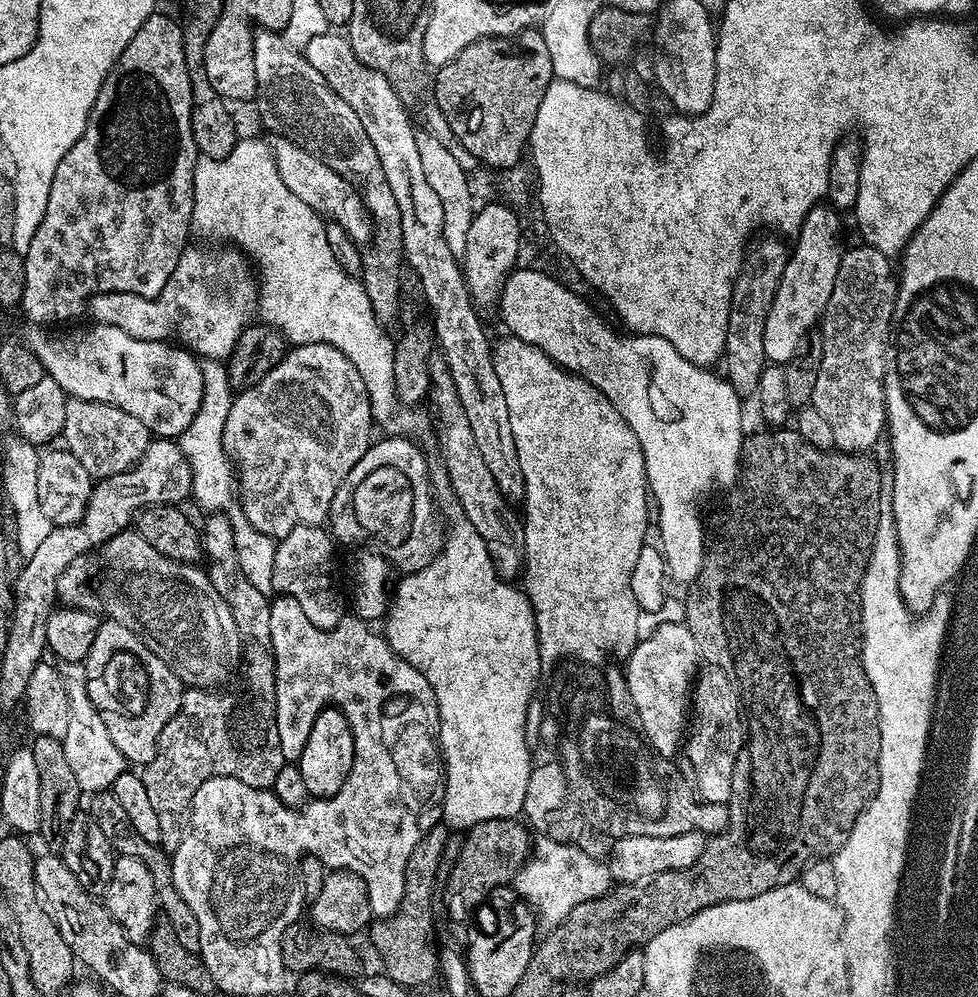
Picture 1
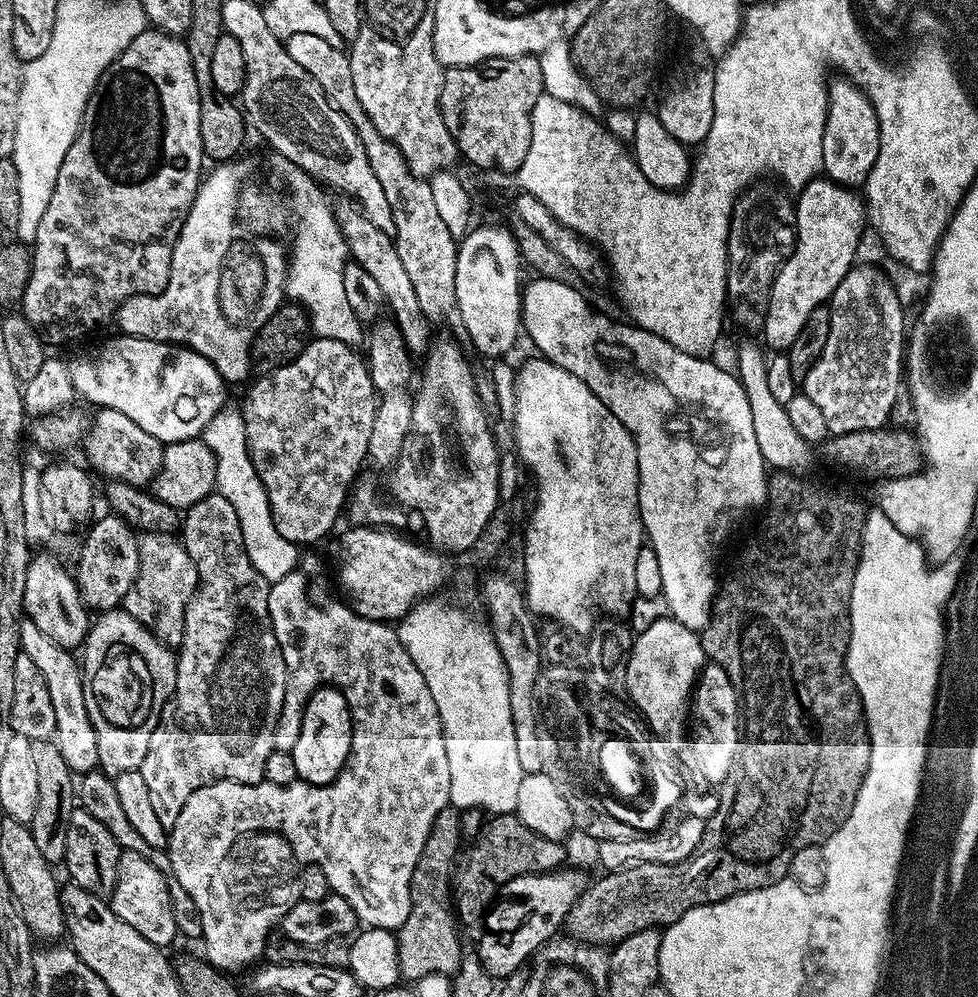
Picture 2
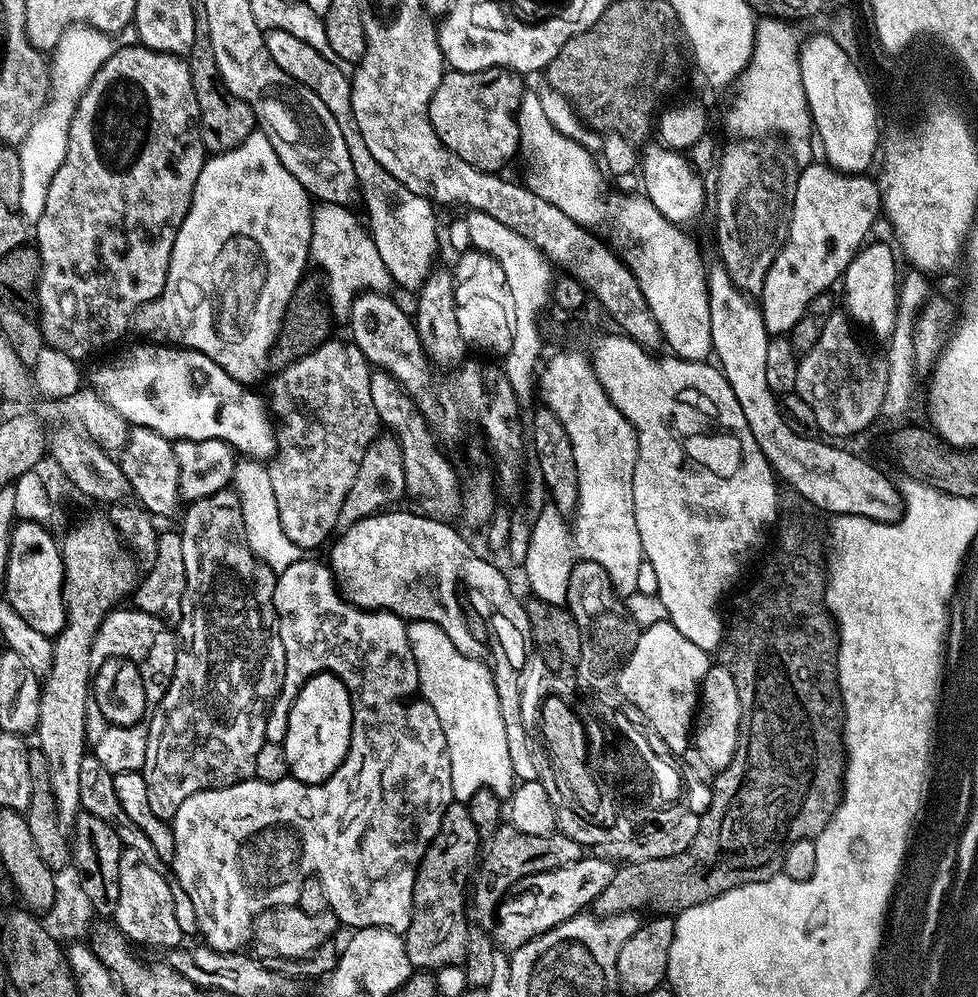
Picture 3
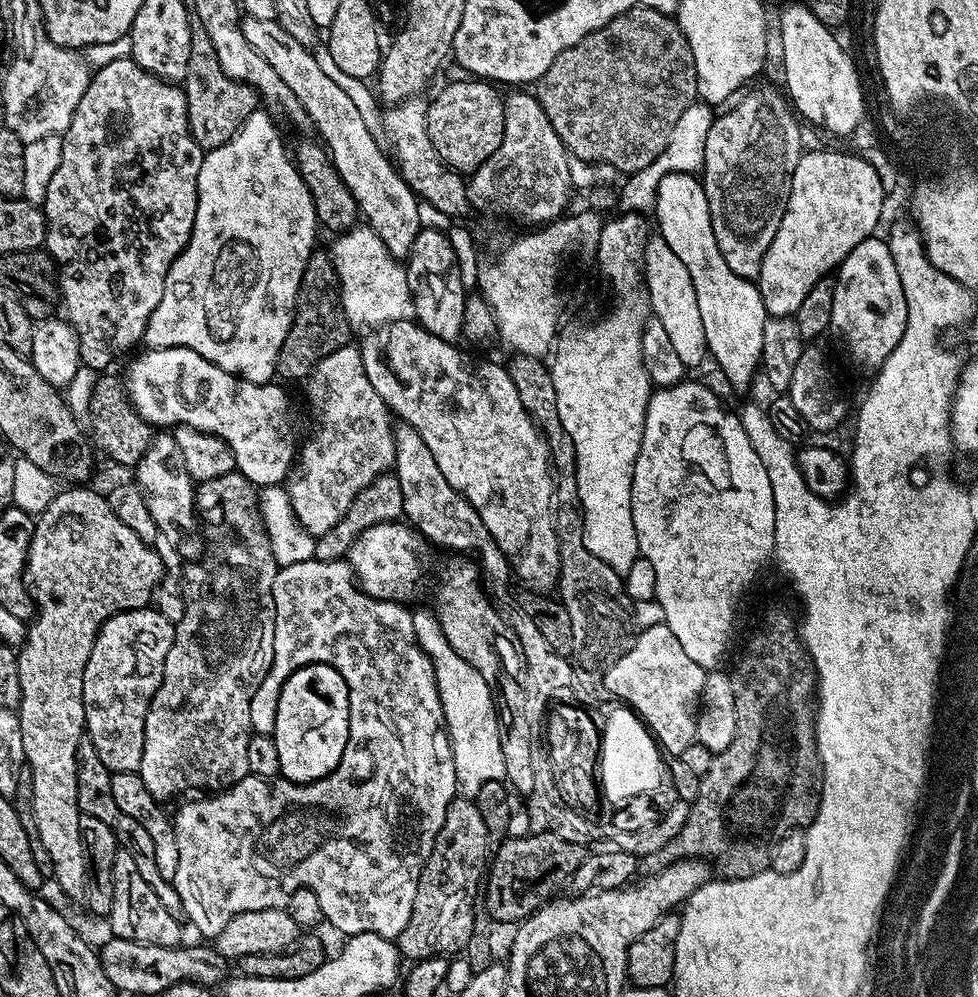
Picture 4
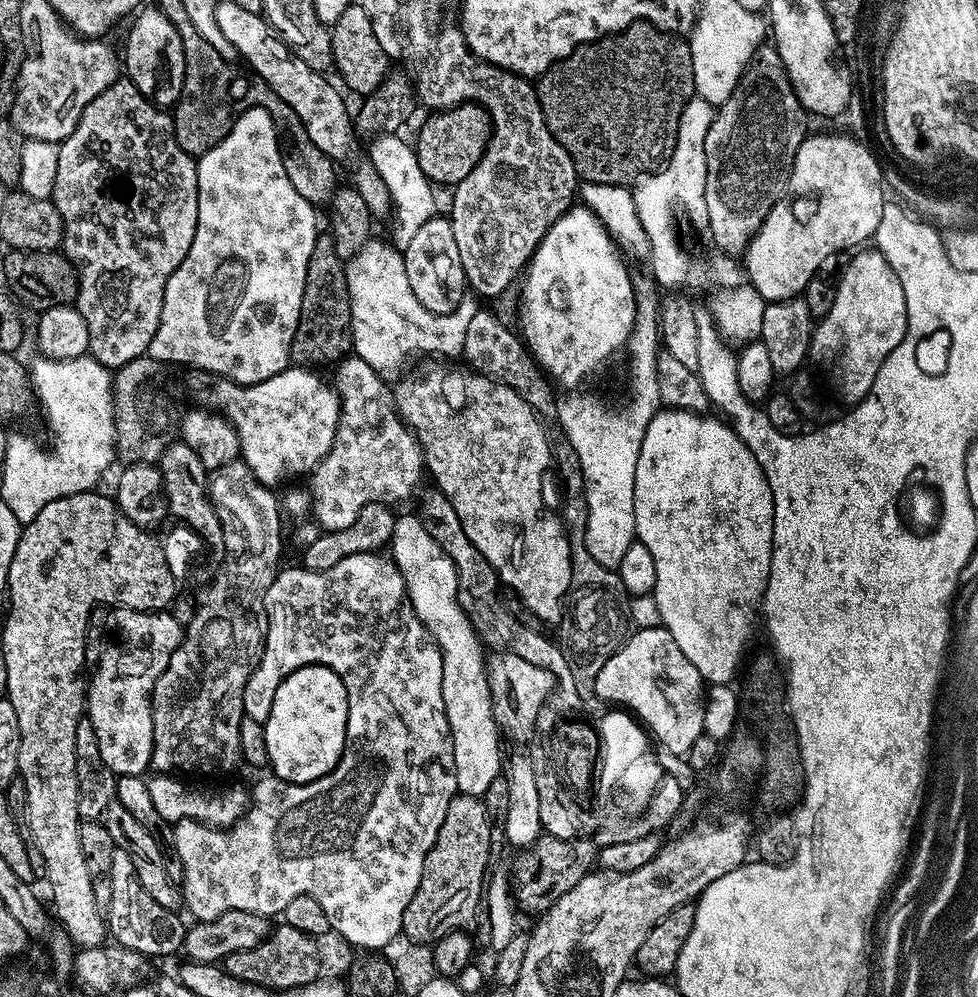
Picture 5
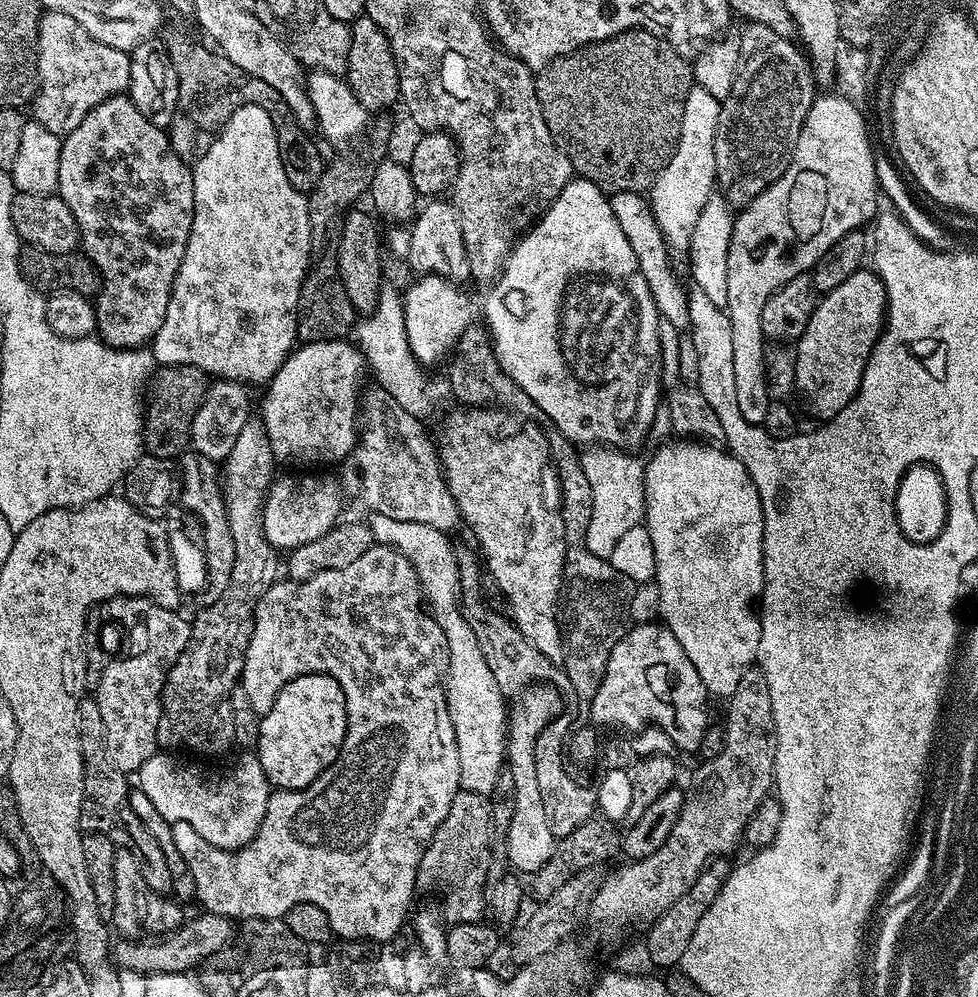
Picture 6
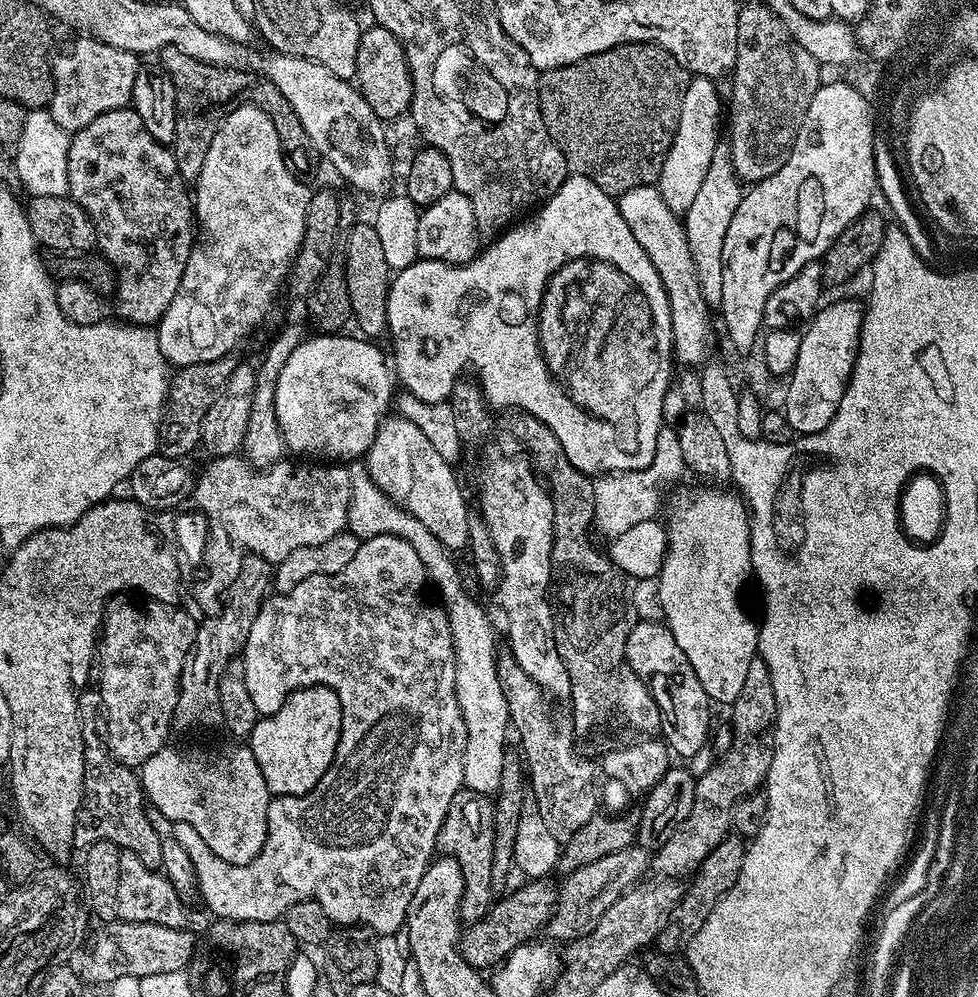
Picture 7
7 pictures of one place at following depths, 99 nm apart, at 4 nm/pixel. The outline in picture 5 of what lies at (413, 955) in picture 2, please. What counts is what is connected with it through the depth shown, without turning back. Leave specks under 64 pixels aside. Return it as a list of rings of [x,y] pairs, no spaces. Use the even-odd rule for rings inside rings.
[[[458,794],[450,806],[446,806],[446,818],[442,818],[442,826],[438,830],[438,838],[434,838],[434,846],[430,846],[430,854],[426,854],[418,890],[414,898],[410,898],[410,906],[406,906],[406,914],[402,918],[402,933],[406,938],[419,946],[431,946],[446,934],[462,932],[475,925],[476,910],[481,907],[486,877],[490,872],[491,821],[484,801],[479,796]]]

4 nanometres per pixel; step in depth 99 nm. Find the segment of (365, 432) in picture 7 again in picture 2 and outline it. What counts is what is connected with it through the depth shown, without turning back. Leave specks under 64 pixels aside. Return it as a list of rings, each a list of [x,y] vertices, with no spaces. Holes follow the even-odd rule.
[[[116,334],[113,340],[108,340],[89,352],[78,353],[73,360],[67,361],[67,365],[74,390],[81,401],[89,400],[96,404],[97,409],[109,408],[118,410],[118,414],[126,414],[130,422],[138,422],[138,426],[142,426],[146,434],[154,434],[154,438],[158,438],[163,445],[197,439],[206,425],[226,406],[226,382],[220,377],[216,367],[202,354],[183,346]]]

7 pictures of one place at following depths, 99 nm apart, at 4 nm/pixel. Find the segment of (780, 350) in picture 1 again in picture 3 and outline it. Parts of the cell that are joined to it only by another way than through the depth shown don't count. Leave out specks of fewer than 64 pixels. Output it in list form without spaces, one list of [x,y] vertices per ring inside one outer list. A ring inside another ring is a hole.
[[[812,162],[800,168],[800,177],[794,190],[794,206],[788,236],[766,274],[762,294],[758,297],[758,307],[764,325],[772,336],[791,333],[794,322],[798,322],[798,318],[806,314],[806,306],[810,306],[810,302],[814,302],[818,294],[829,291],[835,280],[837,283],[843,277],[851,260],[869,239],[868,231],[871,230],[876,215],[879,217],[882,212],[880,186],[873,177],[871,180],[871,175],[847,176],[845,172],[829,168],[827,163],[816,163]]]

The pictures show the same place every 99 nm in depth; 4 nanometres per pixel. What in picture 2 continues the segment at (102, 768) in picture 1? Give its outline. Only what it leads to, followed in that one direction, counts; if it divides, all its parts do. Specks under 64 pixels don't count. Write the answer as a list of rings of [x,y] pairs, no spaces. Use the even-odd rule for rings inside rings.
[[[27,618],[21,619],[20,622],[20,651],[26,658],[30,658],[30,662],[34,662],[34,666],[38,666],[38,674],[42,674],[42,678],[46,682],[46,690],[50,690],[50,702],[54,705],[54,722],[56,723],[54,739],[62,750],[62,758],[66,758],[66,766],[74,774],[97,771],[100,762],[98,738],[94,734],[94,726],[90,722],[90,714],[86,710],[84,677],[77,657],[75,660],[72,657],[75,655],[69,649],[58,646],[58,642],[54,642],[54,638],[49,638],[43,630],[38,630],[38,626],[34,626],[34,622]]]

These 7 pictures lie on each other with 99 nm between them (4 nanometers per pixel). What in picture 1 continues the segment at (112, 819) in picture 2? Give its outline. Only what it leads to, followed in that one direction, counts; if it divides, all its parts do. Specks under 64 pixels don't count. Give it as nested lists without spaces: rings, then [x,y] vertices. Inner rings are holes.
[[[112,791],[91,793],[86,800],[86,811],[89,816],[94,818],[94,822],[98,822],[98,827],[106,833],[106,838],[110,838],[110,846],[116,853],[146,862],[146,870],[150,870],[150,875],[154,878],[154,890],[163,919],[168,920],[170,926],[174,926],[174,930],[178,933],[182,946],[186,946],[186,950],[199,953],[198,918],[194,918],[194,910],[190,910],[190,906],[186,906],[186,898],[182,898],[182,894],[178,894],[178,886],[174,886],[171,855],[165,852],[159,844],[146,842],[146,838],[142,838],[142,834],[138,834],[138,830],[134,830],[130,817],[118,802],[118,798],[114,798]]]

